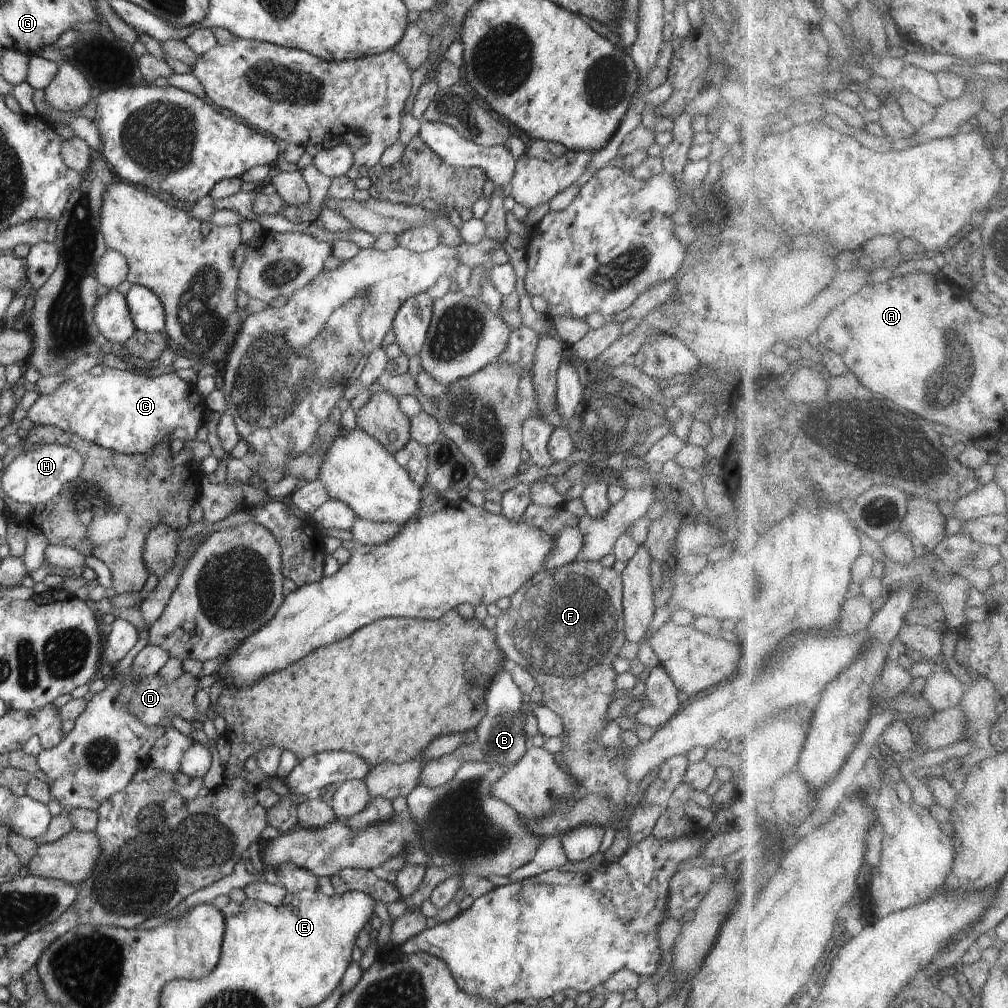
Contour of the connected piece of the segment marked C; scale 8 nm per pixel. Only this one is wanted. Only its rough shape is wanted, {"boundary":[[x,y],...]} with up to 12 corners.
{"boundary":[[104,364],[26,414],[125,455],[197,439],[208,407],[176,373]]}

